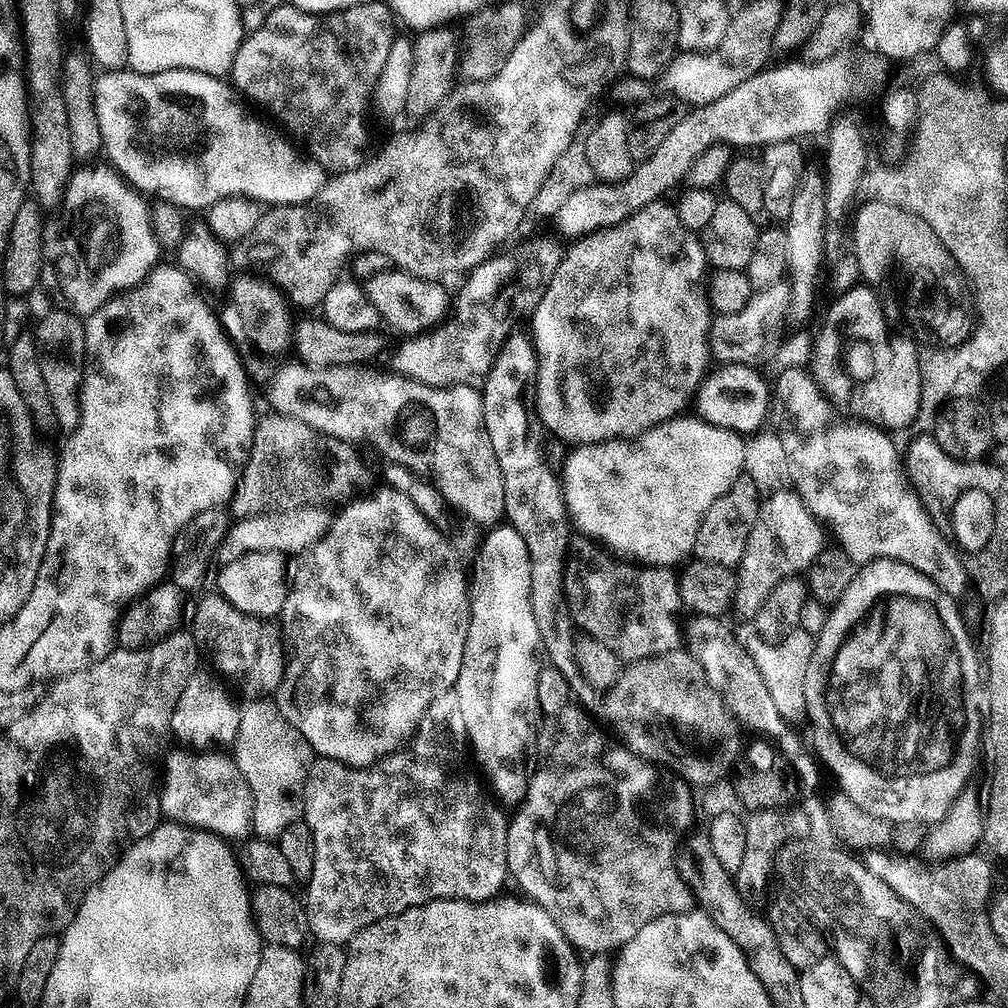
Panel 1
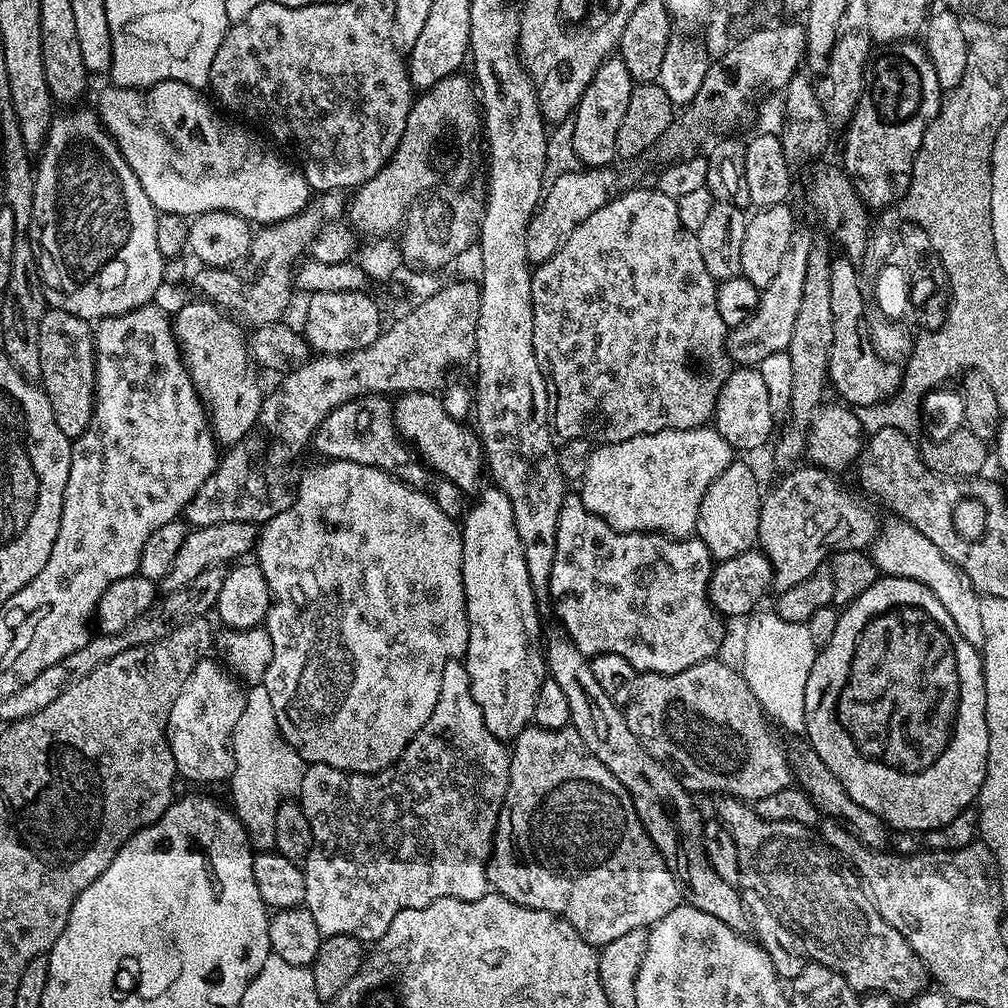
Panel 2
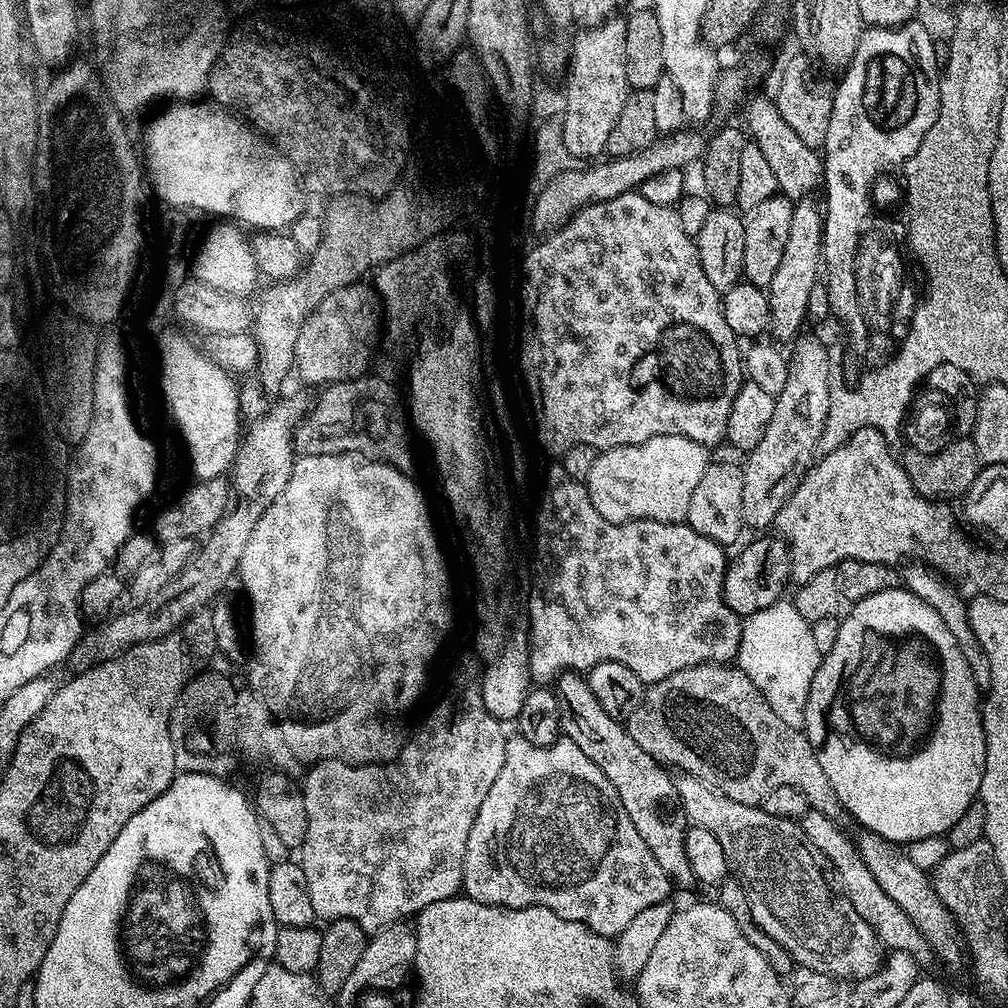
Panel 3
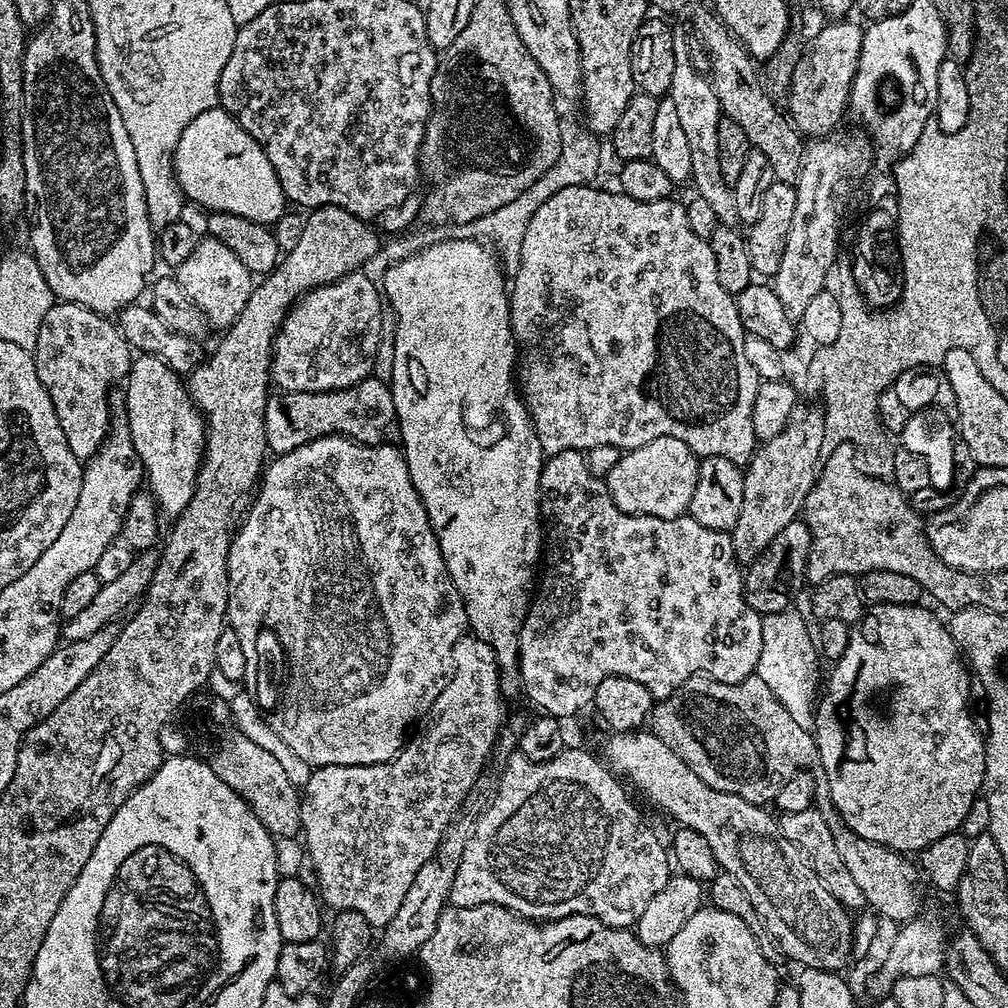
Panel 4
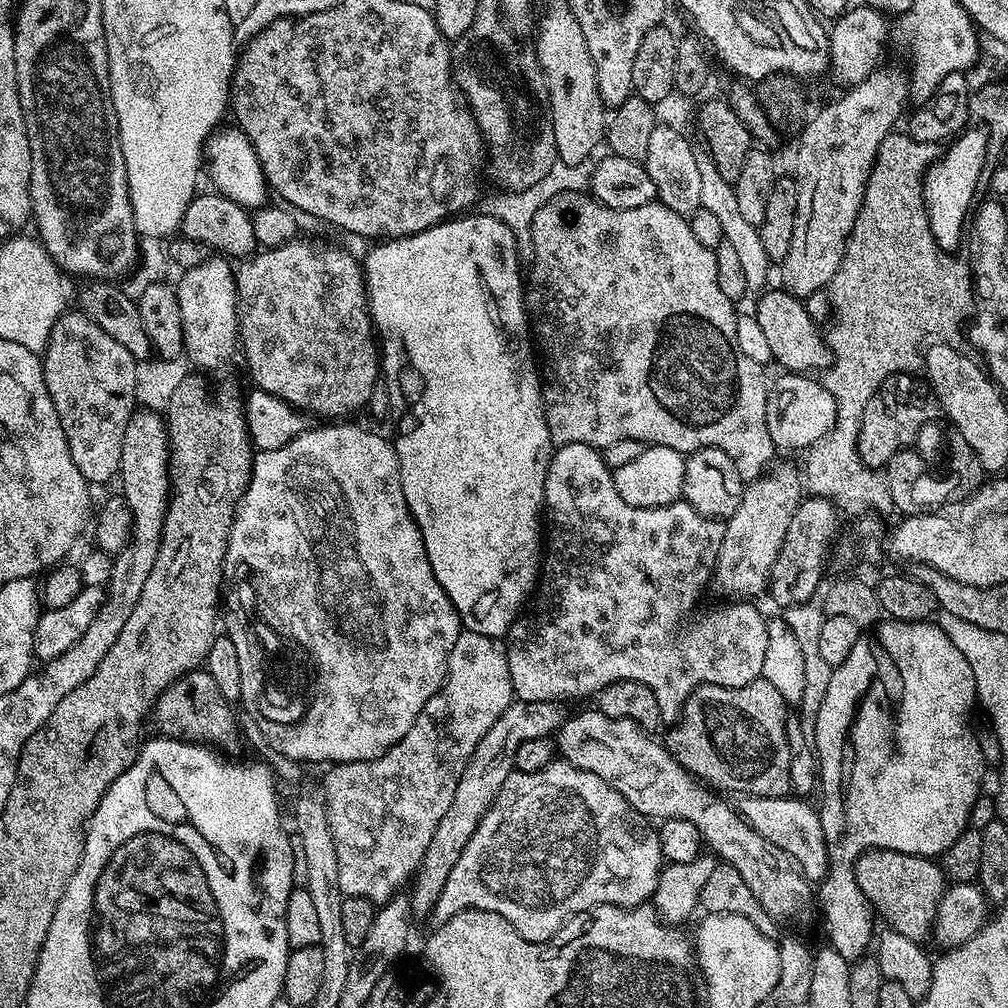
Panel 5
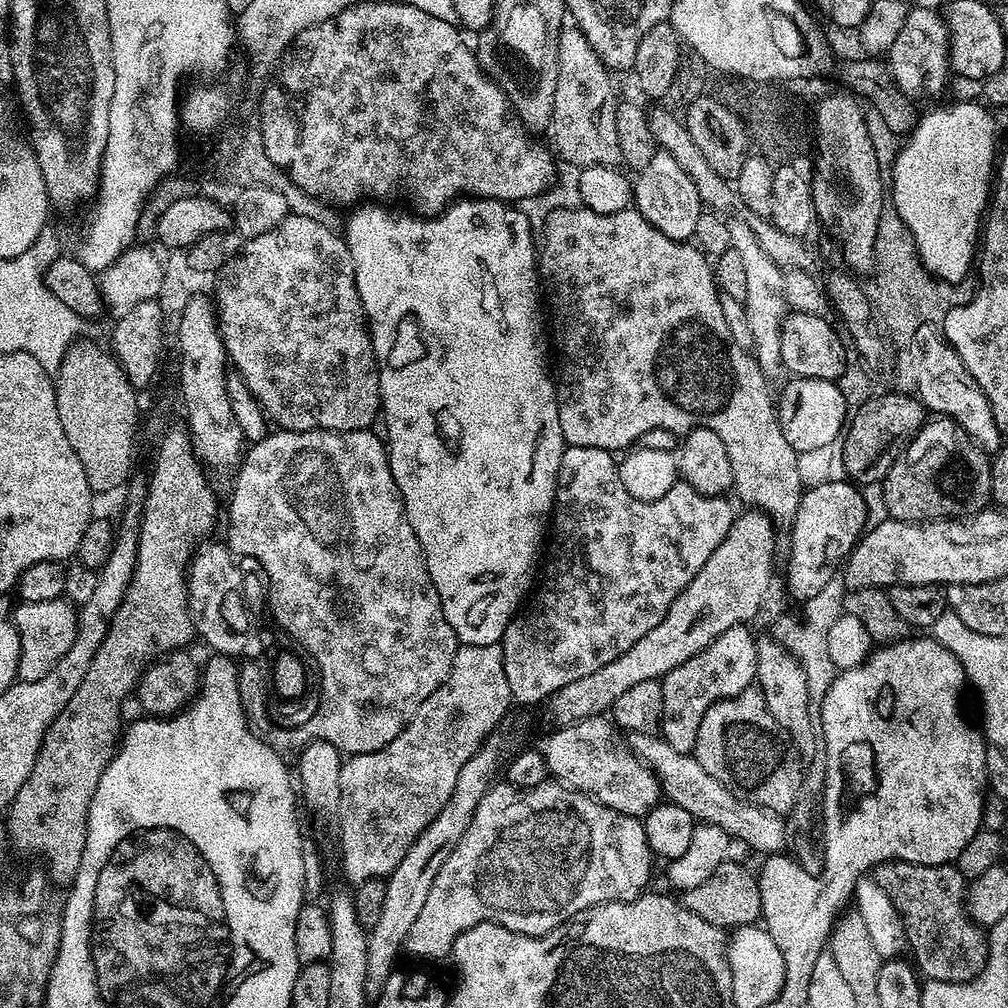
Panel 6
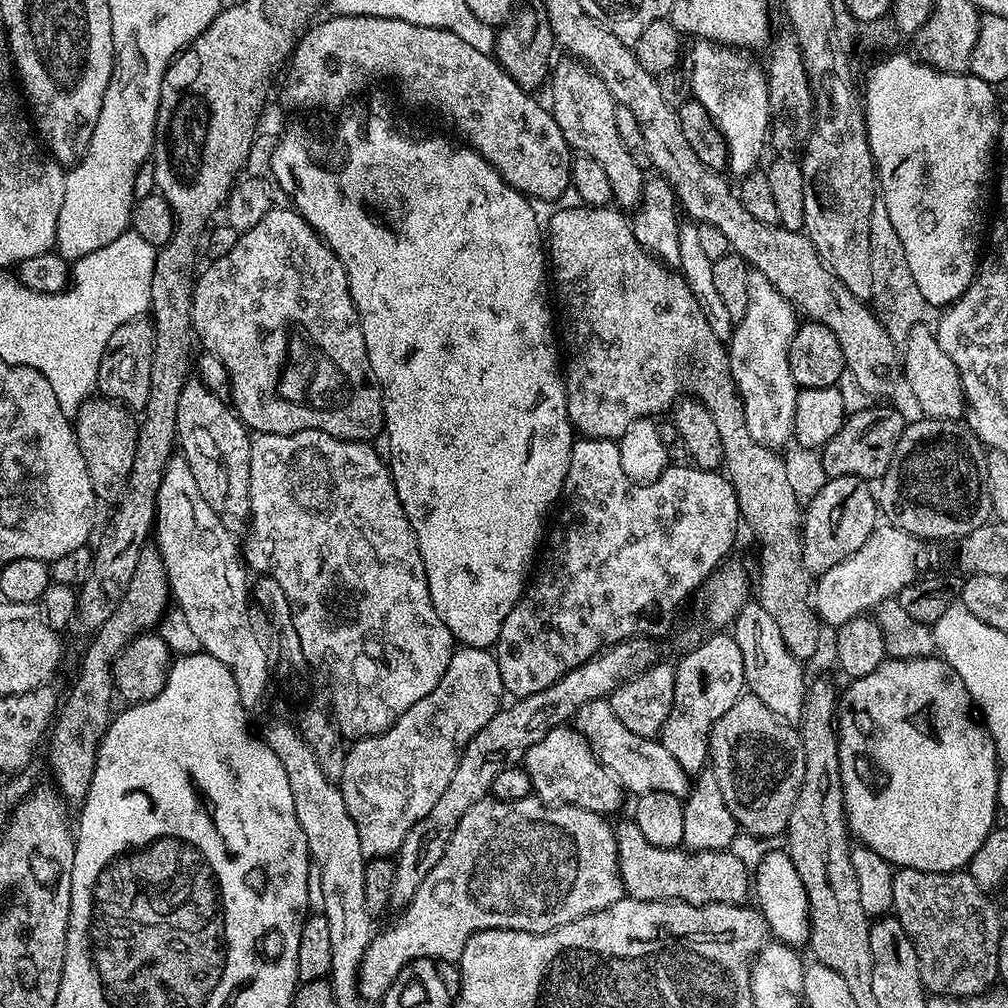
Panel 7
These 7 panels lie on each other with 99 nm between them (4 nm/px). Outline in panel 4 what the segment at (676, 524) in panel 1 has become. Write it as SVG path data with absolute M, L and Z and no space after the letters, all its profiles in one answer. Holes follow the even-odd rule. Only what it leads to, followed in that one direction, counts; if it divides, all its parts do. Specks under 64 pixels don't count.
M654 438L654 442L646 442L646 446L627 449L621 455L618 466L610 470L606 478L610 498L614 498L614 506L626 514L635 516L657 516L658 518L678 518L685 515L690 506L690 498L694 498L694 486L698 482L700 460L696 453L678 438Z

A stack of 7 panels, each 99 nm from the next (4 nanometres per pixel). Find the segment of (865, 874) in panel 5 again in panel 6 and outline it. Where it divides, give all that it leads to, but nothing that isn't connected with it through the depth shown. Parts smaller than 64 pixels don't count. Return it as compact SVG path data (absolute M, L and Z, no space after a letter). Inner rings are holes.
M887 860L884 864L876 865L874 879L882 890L886 890L890 902L894 902L894 910L898 910L902 918L908 947L911 955L916 955L914 964L921 977L938 982L964 983L982 971L987 962L988 938L985 929L974 923L968 914L966 881L955 863L911 864L905 860Z

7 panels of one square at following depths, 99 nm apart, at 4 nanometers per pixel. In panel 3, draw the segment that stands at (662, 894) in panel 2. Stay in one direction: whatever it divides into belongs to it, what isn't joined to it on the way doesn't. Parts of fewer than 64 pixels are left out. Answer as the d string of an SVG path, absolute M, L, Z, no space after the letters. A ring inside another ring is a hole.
M518 734L508 736L506 762L502 764L502 771L498 774L494 786L490 786L490 794L486 794L486 802L482 802L478 818L474 820L474 826L470 830L470 838L466 844L463 895L469 900L493 904L499 908L545 908L567 920L582 922L599 936L616 938L620 932L630 926L630 922L642 910L667 901L670 896L668 888L670 889L668 876L662 870L662 866L654 862L654 854L650 854L638 830L634 830L634 822L630 822L630 814L626 814L622 806L622 798L618 798L618 790L614 790L610 778L606 778L606 774L602 774L602 770L598 770L598 766L594 766L594 762L590 762L590 758L586 758L586 754L582 754L582 750L578 750L578 746L574 746L572 740L561 738L554 742L554 746L539 748L526 742L526 738Z

